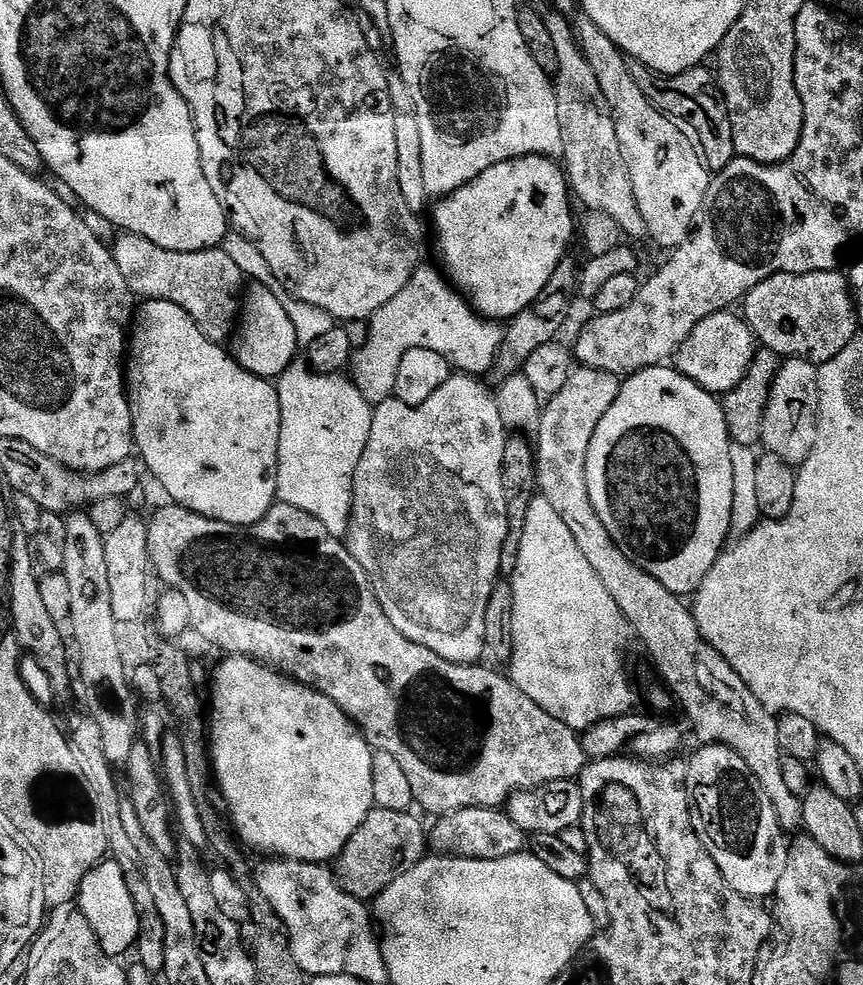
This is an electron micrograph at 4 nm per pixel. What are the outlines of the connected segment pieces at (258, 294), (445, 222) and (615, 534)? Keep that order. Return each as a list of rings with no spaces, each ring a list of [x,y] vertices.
[[[255,282],[244,289],[240,302],[240,314],[230,337],[230,355],[250,374],[265,378],[279,378],[296,359],[298,345],[296,327],[290,322],[290,314],[282,307],[282,302],[274,298],[271,288]]]
[[[523,156],[498,162],[437,203],[439,263],[481,316],[507,322],[542,294],[558,262],[569,255],[572,234],[574,238],[571,203],[568,177],[553,157]]]
[[[657,366],[644,368],[635,372],[621,383],[618,398],[614,398],[614,406],[606,410],[606,418],[598,422],[598,430],[594,430],[594,438],[590,438],[590,450],[586,454],[586,486],[590,490],[590,502],[594,502],[594,510],[598,510],[598,518],[602,518],[602,526],[610,530],[610,538],[650,578],[658,578],[666,590],[681,598],[691,597],[702,586],[702,578],[710,572],[716,559],[720,557],[732,536],[730,526],[730,510],[734,510],[734,470],[730,466],[730,446],[728,427],[724,417],[723,403],[713,393],[686,378],[675,366]]]

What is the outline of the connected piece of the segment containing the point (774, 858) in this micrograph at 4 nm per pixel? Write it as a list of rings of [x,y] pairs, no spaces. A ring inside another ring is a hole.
[[[706,744],[697,747],[692,757],[687,757],[688,766],[688,809],[692,815],[692,825],[710,858],[718,866],[724,881],[738,894],[753,898],[765,898],[780,887],[779,876],[786,866],[789,841],[780,827],[772,803],[764,796],[764,791],[750,774],[746,762],[734,754],[725,744]]]

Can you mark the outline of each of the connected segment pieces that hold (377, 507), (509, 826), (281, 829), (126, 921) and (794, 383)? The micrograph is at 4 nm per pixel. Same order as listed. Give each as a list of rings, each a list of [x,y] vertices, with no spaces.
[[[467,374],[449,375],[446,382],[442,382],[442,386],[438,386],[438,390],[434,390],[434,394],[430,394],[430,398],[426,398],[426,402],[422,402],[418,406],[406,406],[406,402],[395,398],[383,400],[381,404],[375,405],[372,413],[372,425],[370,426],[370,442],[366,442],[366,450],[362,450],[362,462],[358,462],[358,470],[354,470],[354,482],[352,483],[352,517],[350,518],[350,526],[348,527],[348,535],[346,543],[348,552],[354,558],[354,562],[358,562],[358,566],[362,566],[362,570],[366,574],[366,578],[372,584],[374,594],[378,598],[378,602],[382,606],[382,610],[386,614],[386,618],[390,618],[390,622],[394,622],[394,626],[398,626],[398,630],[402,630],[402,634],[406,634],[406,638],[410,638],[410,642],[418,642],[418,646],[426,646],[426,650],[434,650],[434,654],[438,654],[438,658],[446,658],[446,662],[454,662],[455,664],[474,664],[485,655],[484,637],[485,637],[485,615],[486,606],[490,601],[491,592],[495,590],[495,586],[501,579],[499,572],[499,562],[502,559],[502,546],[506,542],[506,534],[508,533],[508,511],[506,510],[506,494],[502,486],[502,454],[506,450],[506,442],[509,433],[499,413],[496,405],[496,397],[493,389],[488,389],[484,385],[483,379],[469,376]]]
[[[463,808],[457,812],[441,815],[437,820],[440,821],[430,828],[430,848],[433,853],[461,856],[462,858],[478,858],[479,860],[497,860],[525,851],[526,833],[518,826],[514,826],[507,811],[494,808]]]
[[[228,654],[228,655],[225,655],[225,656],[224,656],[224,657],[223,657],[223,659],[224,659],[224,661],[222,661],[222,662],[221,662],[221,664],[220,664],[220,665],[218,665],[218,666],[217,666],[217,668],[216,668],[216,673],[214,673],[214,674],[213,674],[213,676],[212,676],[212,700],[211,700],[211,696],[210,696],[210,751],[211,751],[211,754],[212,754],[212,771],[213,771],[213,773],[214,773],[214,784],[215,784],[215,787],[216,787],[216,788],[217,788],[217,789],[218,789],[218,792],[219,792],[219,795],[220,795],[220,796],[221,796],[221,797],[222,797],[222,800],[223,800],[223,796],[222,796],[222,795],[224,795],[224,800],[225,800],[225,802],[226,802],[226,803],[228,803],[228,808],[227,808],[227,807],[226,807],[226,815],[227,815],[227,817],[228,817],[228,819],[229,819],[229,821],[230,821],[230,823],[231,823],[231,825],[232,825],[232,827],[233,827],[233,829],[234,829],[234,832],[235,832],[235,835],[236,835],[236,836],[237,836],[237,837],[238,837],[238,840],[239,840],[239,843],[240,843],[240,844],[241,844],[241,845],[243,845],[243,847],[244,847],[244,848],[245,848],[245,849],[248,849],[248,850],[251,850],[251,848],[253,848],[253,850],[254,850],[254,851],[256,851],[256,852],[264,852],[264,853],[260,853],[260,854],[263,854],[263,855],[264,855],[264,856],[265,856],[265,857],[268,857],[268,858],[283,858],[283,859],[286,859],[286,860],[301,860],[301,861],[302,861],[302,862],[310,862],[310,863],[311,863],[311,864],[324,864],[324,863],[325,863],[325,862],[332,862],[332,861],[335,861],[335,859],[336,859],[336,857],[337,857],[337,856],[339,856],[339,854],[340,854],[340,852],[341,852],[341,851],[342,851],[342,850],[343,850],[343,848],[344,848],[344,847],[345,847],[345,846],[346,846],[346,842],[347,842],[347,841],[348,841],[348,839],[349,839],[349,838],[351,838],[351,836],[353,836],[353,834],[354,834],[354,833],[356,833],[356,831],[357,831],[357,830],[358,830],[358,826],[362,826],[362,822],[363,822],[363,821],[364,821],[364,819],[365,819],[365,818],[366,818],[366,814],[370,814],[370,813],[371,813],[371,812],[372,812],[372,809],[373,809],[373,807],[374,807],[374,772],[373,772],[373,770],[372,770],[372,754],[373,754],[373,751],[374,751],[374,749],[373,749],[373,747],[372,747],[372,745],[371,745],[371,744],[369,744],[369,743],[368,743],[368,741],[367,741],[367,740],[365,740],[365,739],[364,739],[364,734],[363,734],[363,732],[361,732],[361,731],[360,731],[360,729],[359,729],[359,728],[357,728],[357,727],[356,727],[356,725],[355,725],[355,723],[354,723],[354,722],[353,722],[353,720],[351,720],[351,718],[350,718],[350,717],[348,717],[348,715],[347,715],[347,714],[346,714],[346,713],[345,713],[345,712],[343,712],[343,710],[341,710],[341,709],[340,709],[340,707],[339,707],[339,706],[338,706],[338,705],[336,705],[336,704],[335,704],[335,703],[334,703],[334,702],[330,702],[330,698],[326,698],[326,697],[325,697],[325,696],[324,696],[324,695],[322,695],[322,693],[321,693],[321,692],[315,692],[315,691],[314,691],[314,689],[312,689],[312,688],[307,688],[307,686],[306,686],[306,685],[305,685],[305,684],[299,684],[299,683],[298,683],[298,681],[296,681],[296,680],[293,680],[293,679],[292,679],[292,677],[290,677],[290,676],[285,676],[285,675],[283,675],[283,674],[281,674],[281,673],[279,673],[279,672],[277,672],[277,671],[276,671],[276,669],[275,669],[275,668],[269,668],[269,667],[268,667],[268,665],[267,665],[267,664],[262,664],[262,663],[260,663],[260,661],[258,661],[258,660],[252,660],[252,659],[250,659],[250,657],[249,657],[249,656],[233,656],[233,655],[231,655],[231,654]]]
[[[105,858],[88,871],[82,878],[78,893],[78,907],[86,922],[90,922],[90,930],[94,930],[94,938],[98,938],[98,946],[107,956],[124,958],[136,946],[140,919],[138,906],[134,906],[134,898],[130,898],[130,886],[126,886],[126,874],[122,866],[114,858]]]
[[[785,359],[781,363],[778,374],[772,383],[770,398],[766,406],[766,414],[762,422],[762,434],[760,439],[763,447],[769,452],[778,454],[782,462],[799,466],[808,459],[810,450],[814,450],[814,442],[818,434],[818,418],[820,417],[820,391],[818,390],[818,368],[817,365],[811,364],[809,360]]]

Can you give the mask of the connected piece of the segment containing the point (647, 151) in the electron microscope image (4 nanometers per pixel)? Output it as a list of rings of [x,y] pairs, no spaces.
[[[586,15],[575,17],[574,29],[580,49],[590,62],[590,70],[594,70],[594,78],[598,78],[602,94],[606,94],[606,102],[610,102],[614,126],[618,130],[618,146],[622,146],[622,158],[626,158],[630,182],[634,186],[634,198],[638,202],[638,210],[642,210],[642,218],[646,218],[651,243],[661,244],[665,250],[676,248],[688,239],[701,215],[710,173],[687,134],[670,117],[662,115],[646,98],[646,94],[642,94],[642,90],[638,90],[638,82],[634,82],[634,74],[630,74],[628,69],[629,59],[620,48],[614,46],[614,42],[610,42],[610,38],[606,38],[606,34],[602,34],[602,30],[598,30],[598,26],[594,26],[594,22]]]

